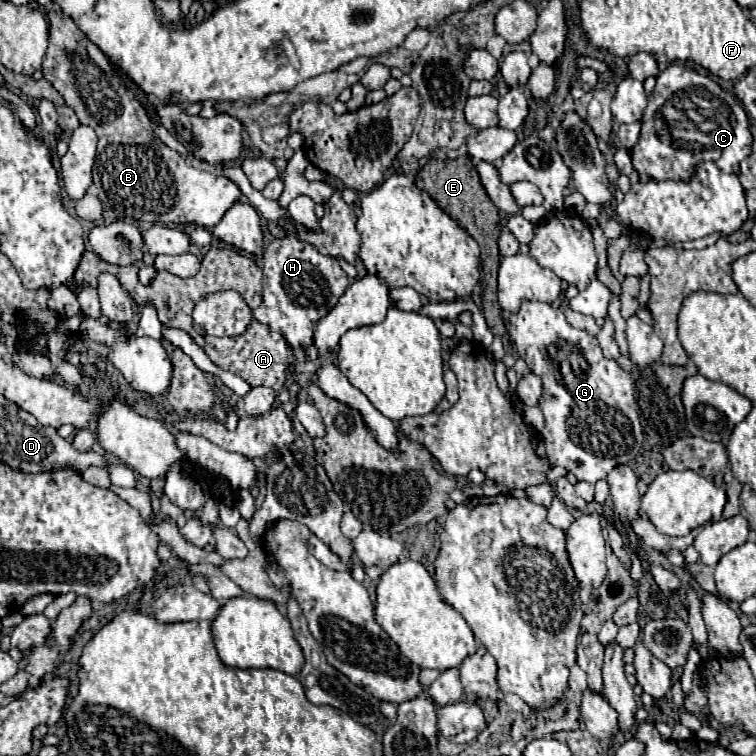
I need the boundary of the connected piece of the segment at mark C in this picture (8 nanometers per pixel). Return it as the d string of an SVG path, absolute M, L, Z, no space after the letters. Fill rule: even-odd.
M671 63L665 71L657 75L657 85L653 93L649 95L647 109L641 117L641 137L637 145L631 149L631 163L637 173L645 173L647 177L655 181L689 181L703 161L717 163L721 159L721 171L737 173L739 163L749 157L751 153L753 135L749 131L749 117L743 109L743 105L735 99L733 93L721 89L709 75L697 73L693 67ZM669 97L683 97L683 111L697 111L703 115L703 123L697 123L695 141L693 143L681 143L681 141L665 141L659 129L655 127L655 115L663 105L669 101Z

